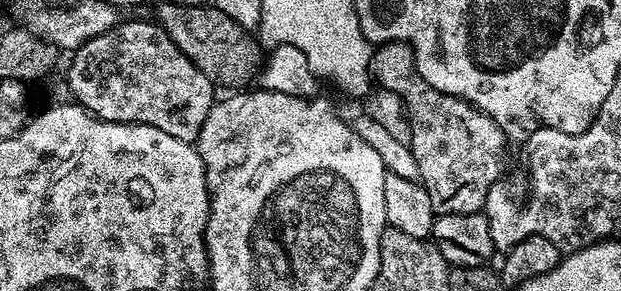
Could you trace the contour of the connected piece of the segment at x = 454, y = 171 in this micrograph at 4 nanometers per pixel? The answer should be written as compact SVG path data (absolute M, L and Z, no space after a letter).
M390 40L388 44L378 45L372 51L371 78L379 88L397 94L397 98L401 98L405 106L407 121L411 127L411 153L413 158L417 158L418 183L422 184L425 194L429 194L429 202L435 215L483 212L489 190L500 183L499 163L503 160L505 137L497 122L493 122L493 118L486 116L481 109L463 97L445 94L429 86L429 82L421 78L415 55L406 40Z

